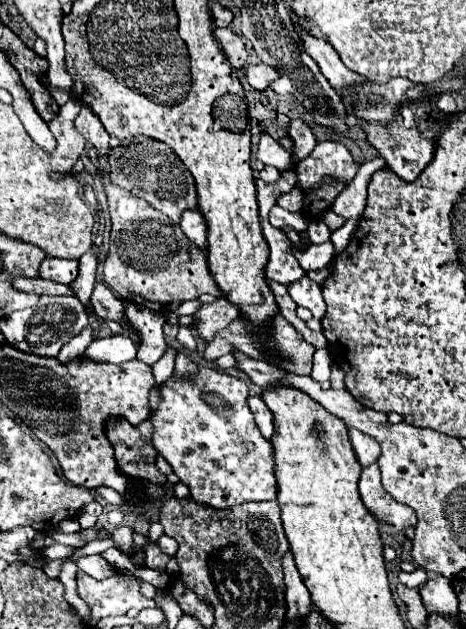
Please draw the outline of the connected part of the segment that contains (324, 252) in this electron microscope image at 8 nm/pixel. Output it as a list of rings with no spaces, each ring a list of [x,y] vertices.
[[[331,241],[321,243],[321,245],[309,245],[309,249],[303,252],[299,251],[293,244],[292,251],[305,271],[325,267],[329,263],[329,259],[333,259],[333,255],[335,255]]]

